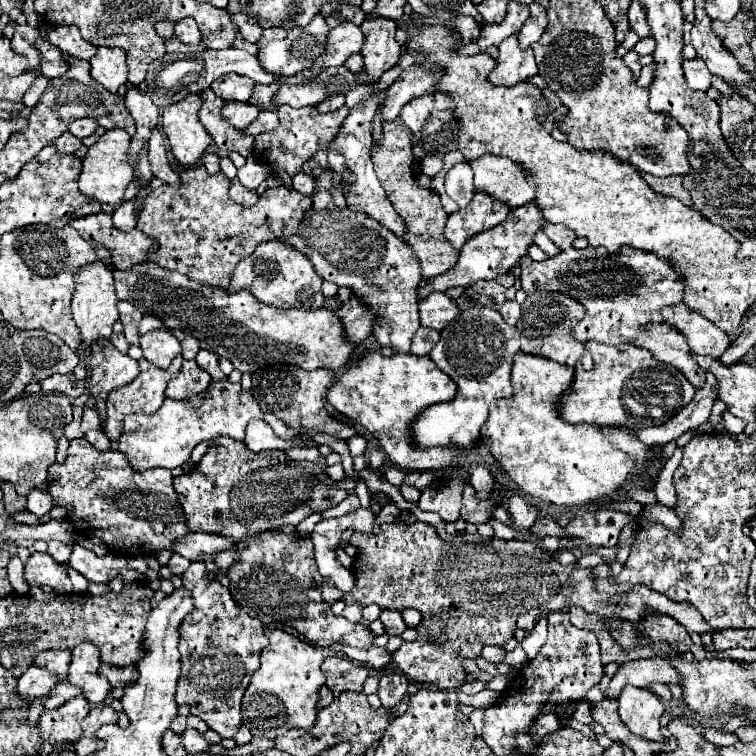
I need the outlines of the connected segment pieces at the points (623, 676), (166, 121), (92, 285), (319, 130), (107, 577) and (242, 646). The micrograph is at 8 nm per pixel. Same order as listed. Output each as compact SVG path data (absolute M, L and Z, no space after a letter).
M653 657L653 659L629 661L629 663L623 663L621 669L613 675L613 679L609 683L609 693L611 693L611 697L617 697L625 685L649 687L651 683L657 683L657 681L681 685L679 673L675 675L671 663L667 663L667 659Z
M191 93L183 101L163 109L163 131L165 131L167 139L169 139L171 153L175 155L175 159L181 165L193 165L207 151L207 147L211 145L211 137L207 135L205 127L199 123L199 117L197 117L199 107L201 107L201 97Z
M95 261L79 269L79 273L75 275L75 293L71 299L71 309L73 309L73 319L81 329L83 343L91 345L101 337L107 339L111 335L111 327L119 319L119 311L117 311L117 297L113 285L113 269L107 263Z
M283 105L277 109L277 115L279 115L279 127L257 135L253 153L257 159L277 165L277 169L283 169L289 177L295 177L297 173L301 173L303 163L307 163L319 149L327 149L327 145L333 141L337 127L339 127L337 123L341 123L345 119L345 107L337 109L335 113L321 115L321 113L317 113L315 107L293 109L293 107Z
M75 545L71 549L71 557L67 561L69 567L79 571L87 581L91 583L109 583L111 579L119 577L125 585L129 585L133 579L141 581L143 575L139 571L131 571L125 555L107 553L103 557L97 557L93 551Z
M193 561L181 575L183 585L191 591L195 611L187 615L181 625L181 655L183 667L177 681L175 701L187 703L191 715L203 719L209 729L225 739L231 739L241 727L241 699L251 681L251 675L259 669L259 653L267 647L267 637L259 619L249 617L231 599L229 589L219 581L207 579L203 561Z

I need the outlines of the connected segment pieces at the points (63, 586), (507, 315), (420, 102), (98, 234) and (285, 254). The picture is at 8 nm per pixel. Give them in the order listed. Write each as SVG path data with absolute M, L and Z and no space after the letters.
M31 553L25 563L25 581L29 587L33 585L49 585L57 593L71 593L71 581L67 577L67 565L55 563L47 553Z
M505 301L503 307L499 309L499 313L501 313L501 317L505 319L505 323L515 325L517 319L519 319L519 315L521 315L521 311L519 311L519 303L517 303L517 301Z
M427 93L427 95L421 95L421 97L415 97L411 99L411 103L407 103L401 111L401 121L413 131L413 133L419 133L425 119L429 117L433 109L433 95Z
M107 213L73 219L69 225L77 229L83 239L107 247L111 251L111 263L115 269L129 269L137 263L143 263L149 253L159 249L159 243L155 239L149 239L149 235L139 229L133 229L129 233L115 229L111 215Z
M281 241L261 243L253 255L241 259L241 263L235 267L231 275L229 289L241 291L247 289L253 293L261 303L281 307L281 309L321 309L323 307L323 293L321 293L323 279L315 273L311 261L295 251L293 247L287 247Z

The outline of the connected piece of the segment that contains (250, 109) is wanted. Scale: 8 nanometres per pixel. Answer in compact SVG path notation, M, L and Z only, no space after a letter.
M225 103L221 107L221 117L235 129L245 129L257 115L259 109L249 103Z

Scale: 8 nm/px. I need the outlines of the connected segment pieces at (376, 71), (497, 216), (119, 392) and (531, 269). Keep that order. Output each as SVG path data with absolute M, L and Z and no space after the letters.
M367 15L367 19L361 25L361 31L365 33L365 43L361 49L363 63L365 63L365 81L367 83L379 83L381 75L391 69L399 57L401 47L395 41L397 23L393 19Z
M475 193L473 201L465 209L449 215L445 223L445 237L457 251L461 251L469 237L503 223L507 213L509 207L505 207L505 203L495 201L485 193Z
M175 357L173 363L171 363L167 369L161 371L159 367L151 365L149 361L139 359L139 367L141 367L139 377L133 379L131 383L119 387L119 389L113 389L113 391L109 393L109 397L107 397L107 423L105 423L103 431L105 431L105 435L107 435L109 439L119 439L119 437L121 437L123 417L125 417L127 413L155 413L155 411L161 407L161 403L163 403L163 399L165 399L165 387L167 387L167 383L171 381L171 377L175 377L175 375L179 373L181 361L183 361L183 357Z
M569 247L553 259L541 263L533 261L529 255L519 259L521 269L521 289L531 295L537 289L543 293L565 293L585 307L585 317L577 323L573 337L581 343L601 341L601 343L627 343L631 341L639 327L645 323L661 321L661 307L681 303L683 281L671 267L667 259L653 253L637 251L631 247L621 247L619 253L611 253L603 247Z

